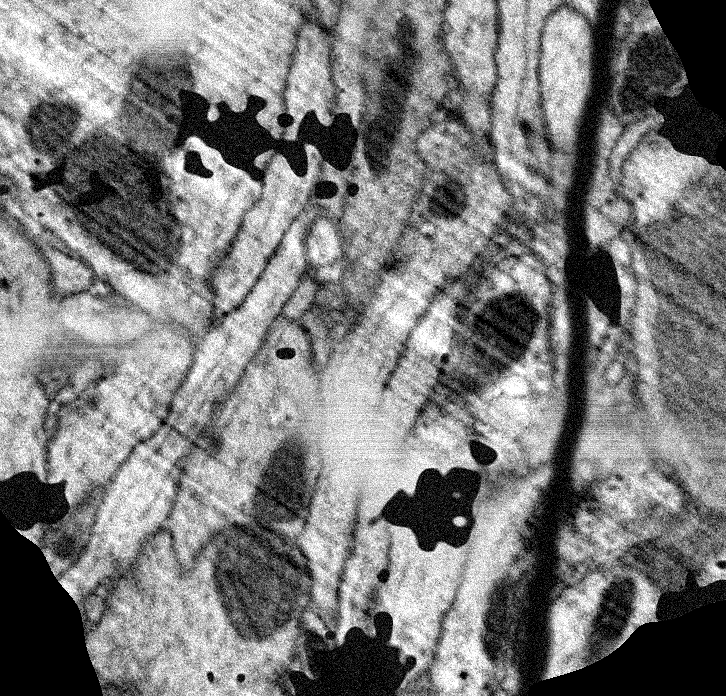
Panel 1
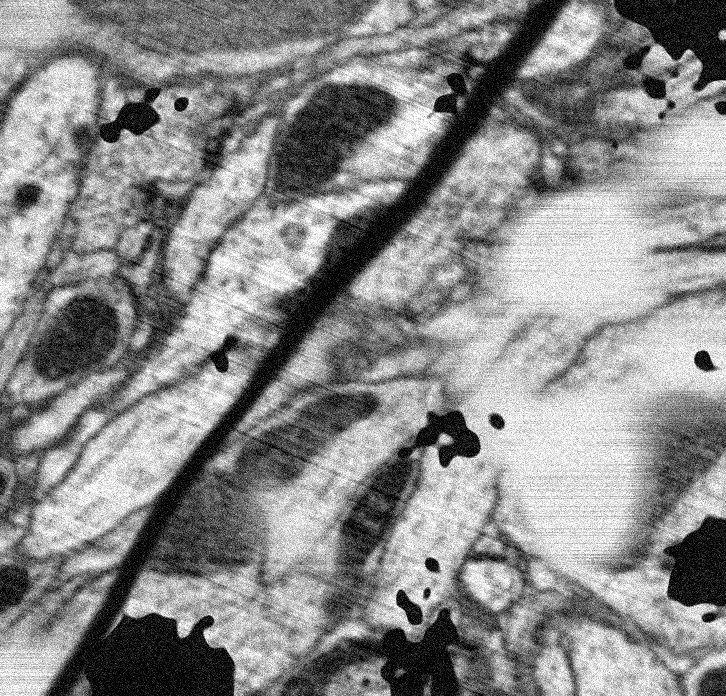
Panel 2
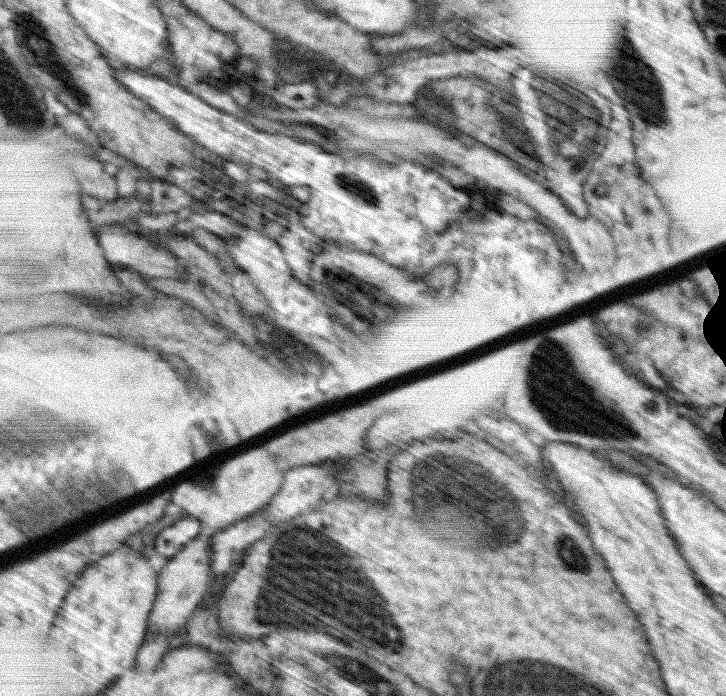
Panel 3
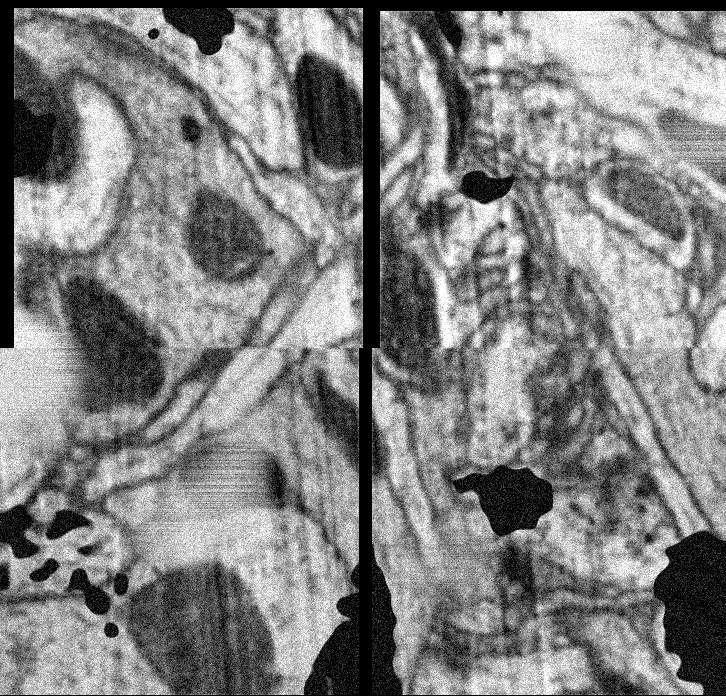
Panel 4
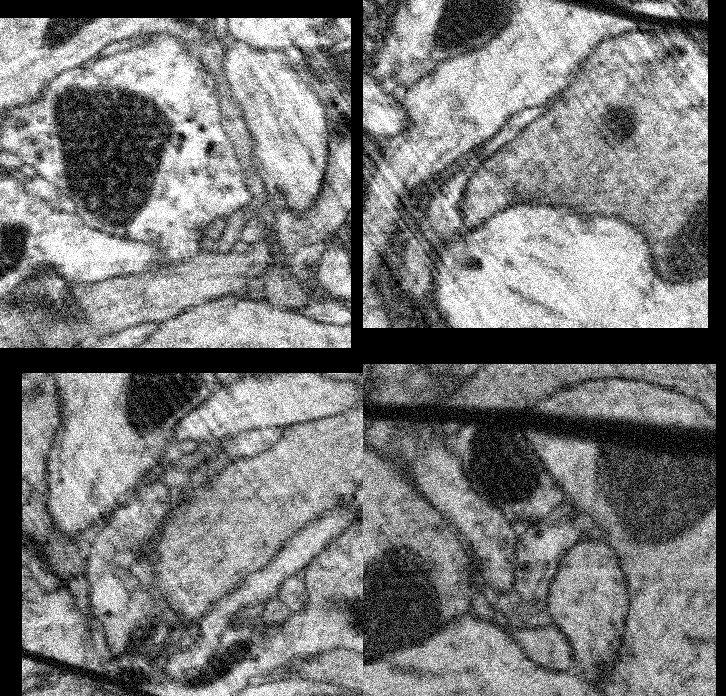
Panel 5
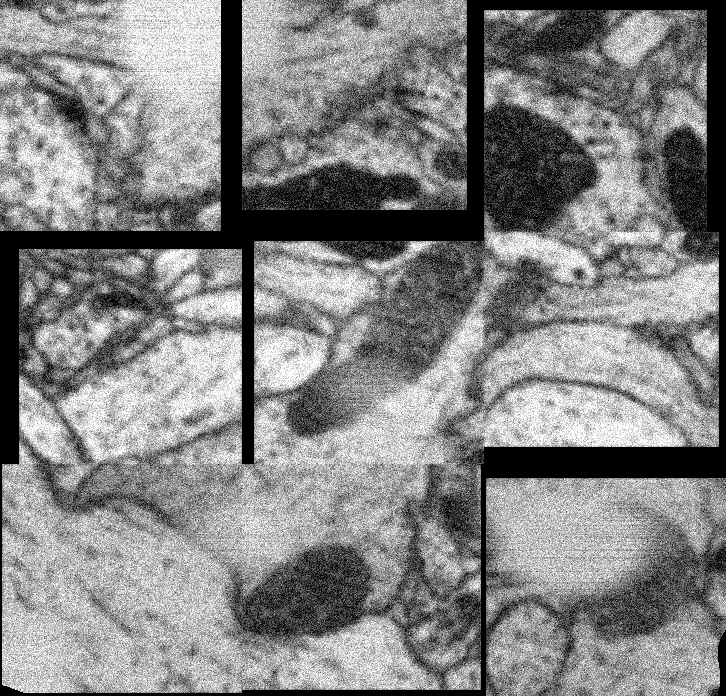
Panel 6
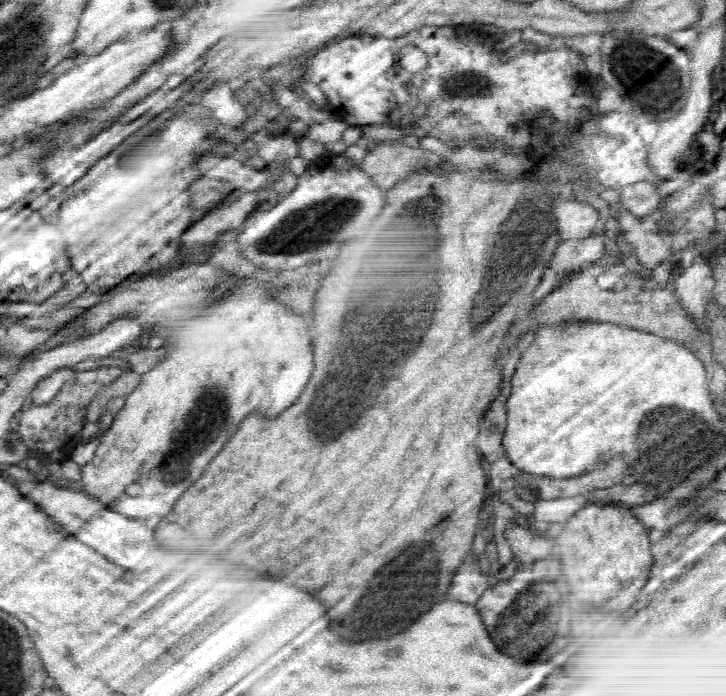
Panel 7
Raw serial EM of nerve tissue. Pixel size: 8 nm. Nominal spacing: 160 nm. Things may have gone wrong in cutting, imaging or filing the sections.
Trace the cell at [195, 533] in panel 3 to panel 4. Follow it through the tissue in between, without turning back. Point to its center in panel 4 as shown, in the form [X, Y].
[133, 507]

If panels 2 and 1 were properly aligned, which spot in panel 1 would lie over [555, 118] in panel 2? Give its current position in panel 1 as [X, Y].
[496, 69]

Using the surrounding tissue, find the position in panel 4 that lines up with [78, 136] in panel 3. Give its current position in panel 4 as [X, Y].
[562, 662]

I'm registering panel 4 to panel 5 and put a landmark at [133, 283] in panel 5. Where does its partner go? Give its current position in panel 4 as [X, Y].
[458, 504]

